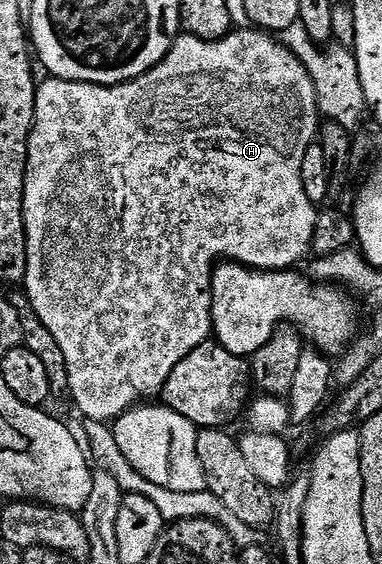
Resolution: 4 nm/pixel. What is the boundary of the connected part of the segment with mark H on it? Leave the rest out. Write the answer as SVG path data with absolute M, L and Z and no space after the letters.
M235 29L230 35L224 39L218 39L215 43L198 39L186 33L180 34L179 38L175 40L175 44L169 49L169 53L156 67L149 69L147 74L141 77L130 79L127 83L118 83L116 87L102 87L96 83L74 83L54 77L47 77L44 80L44 83L42 80L41 85L36 86L35 89L35 124L31 127L31 136L27 146L27 184L23 190L23 216L27 230L27 276L24 277L22 286L26 290L37 317L41 317L41 321L45 321L45 329L49 329L49 333L53 333L57 345L61 345L61 353L65 353L65 365L69 365L70 398L75 399L80 413L85 417L84 420L106 424L108 421L114 421L119 416L124 415L126 411L131 410L140 401L150 400L147 399L150 395L158 396L167 383L167 378L173 373L173 369L177 369L177 365L181 365L181 361L185 361L185 357L189 357L189 353L193 353L193 349L197 349L212 338L211 306L213 305L213 297L211 296L211 278L220 261L241 263L243 266L257 271L281 271L294 268L299 265L295 263L301 262L306 255L308 257L312 250L311 242L314 239L317 207L306 196L301 179L301 167L306 150L316 142L321 126L319 97L315 93L315 82L311 80L311 75L305 69L303 62L282 41L259 29Z

